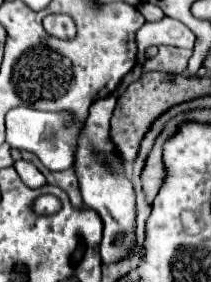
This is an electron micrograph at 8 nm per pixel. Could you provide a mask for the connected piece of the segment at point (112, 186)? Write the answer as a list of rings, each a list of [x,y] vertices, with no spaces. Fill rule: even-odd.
[[[111,94],[107,98],[99,99],[89,107],[89,115],[83,129],[79,131],[77,139],[77,151],[75,151],[75,175],[79,181],[79,189],[83,195],[83,203],[89,209],[95,209],[103,219],[103,241],[101,241],[101,259],[103,263],[117,263],[127,259],[129,255],[137,253],[141,259],[145,255],[143,243],[137,243],[137,209],[135,209],[135,189],[131,181],[125,177],[125,171],[119,171],[119,167],[125,167],[123,159],[119,159],[119,151],[115,151],[115,145],[110,138],[110,119],[115,109],[117,99]],[[103,161],[113,163],[113,169],[105,169]]]

